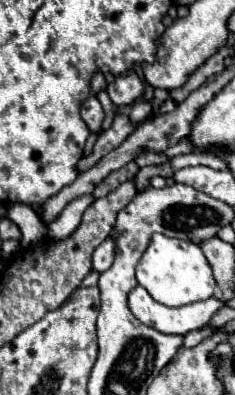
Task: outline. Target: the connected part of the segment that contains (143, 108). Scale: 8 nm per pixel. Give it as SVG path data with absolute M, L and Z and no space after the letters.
M138 101L128 109L128 117L134 125L146 121L150 115L152 115L152 101Z

